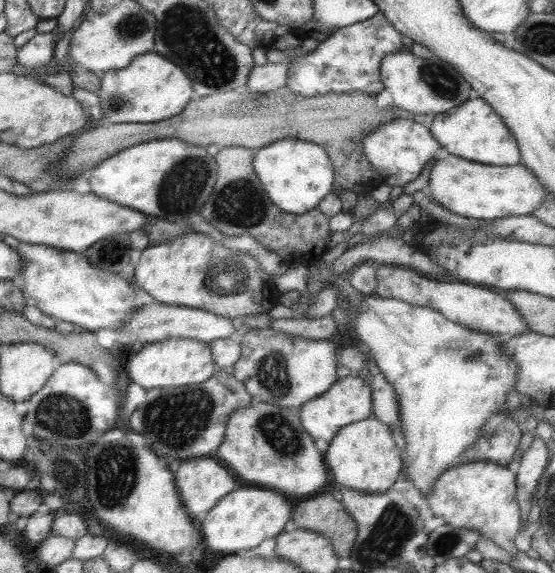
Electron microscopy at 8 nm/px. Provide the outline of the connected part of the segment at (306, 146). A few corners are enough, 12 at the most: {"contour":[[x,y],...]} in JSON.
{"contour":[[295,137],[254,152],[271,202],[292,215],[335,188],[318,144]]}

